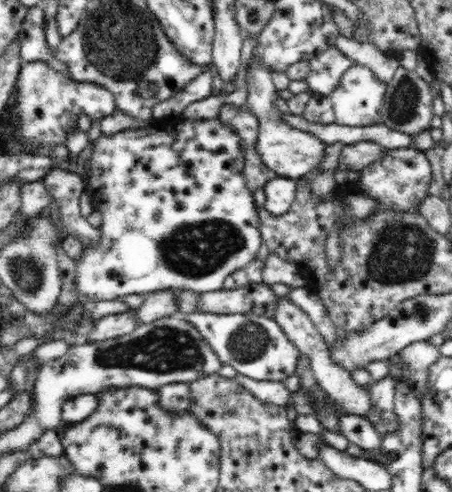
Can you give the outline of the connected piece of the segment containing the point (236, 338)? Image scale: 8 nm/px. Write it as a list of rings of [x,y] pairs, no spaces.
[[[188,313],[184,318],[198,330],[202,338],[212,347],[222,364],[229,364],[240,374],[254,380],[284,381],[296,374],[295,370],[303,356],[290,342],[286,333],[274,318],[257,314],[212,314]]]

